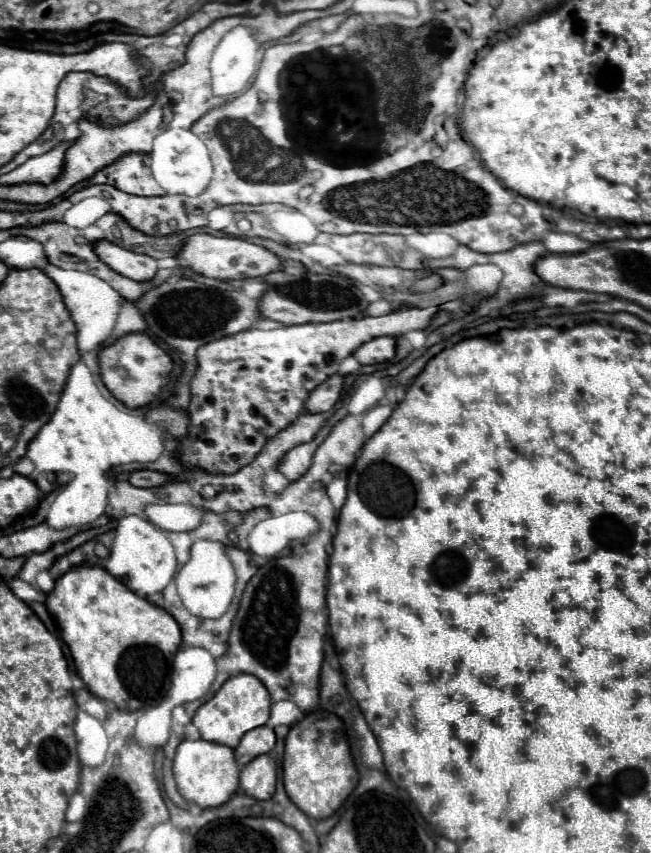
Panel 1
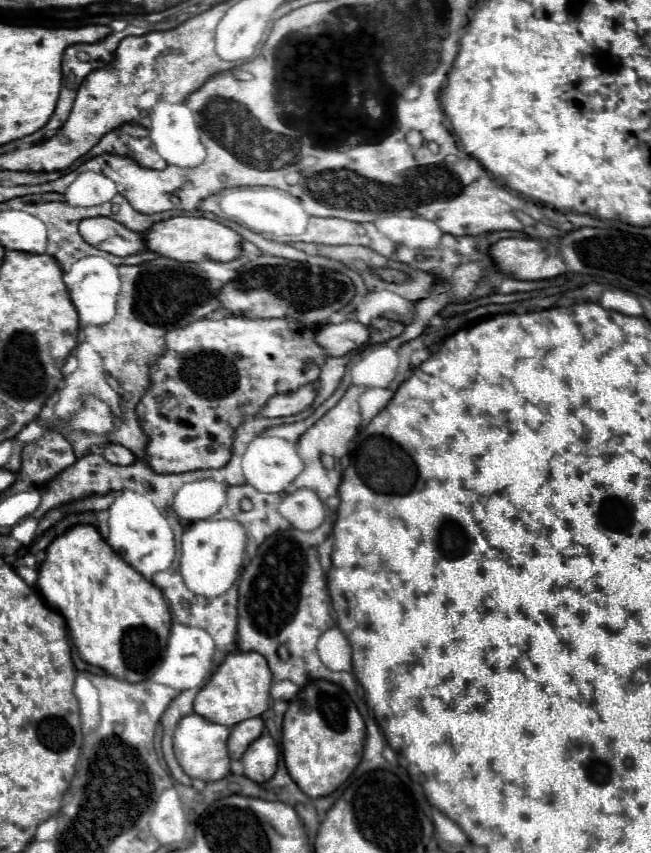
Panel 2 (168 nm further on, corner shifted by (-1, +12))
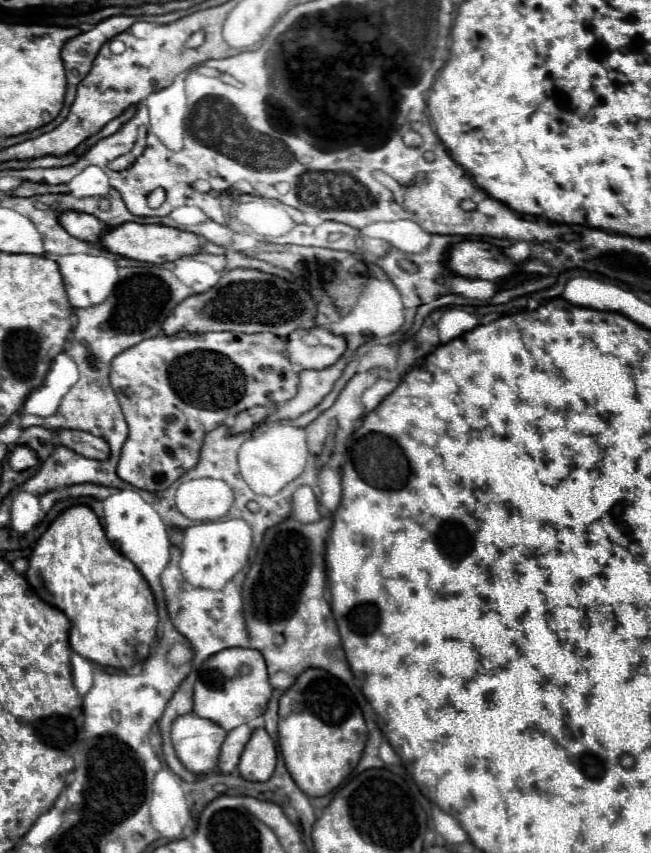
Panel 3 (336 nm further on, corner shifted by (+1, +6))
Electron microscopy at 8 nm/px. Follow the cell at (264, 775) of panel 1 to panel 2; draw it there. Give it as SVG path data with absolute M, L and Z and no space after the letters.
M268 733L252 741L252 745L246 749L242 757L244 775L256 783L266 783L268 779L272 779L276 763L278 763L278 747Z

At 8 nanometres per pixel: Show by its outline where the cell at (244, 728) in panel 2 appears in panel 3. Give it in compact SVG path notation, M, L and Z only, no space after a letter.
M240 725L236 729L232 729L224 743L222 743L222 751L220 751L220 761L218 761L218 771L222 773L232 773L238 767L240 755L248 743L252 735L252 729L248 725Z

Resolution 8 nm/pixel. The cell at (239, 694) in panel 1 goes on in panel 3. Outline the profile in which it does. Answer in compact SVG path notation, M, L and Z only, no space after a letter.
M232 647L220 651L218 655L212 655L210 659L206 659L206 663L202 663L198 681L194 685L194 713L230 731L262 715L270 697L272 687L268 683L266 663L260 651Z

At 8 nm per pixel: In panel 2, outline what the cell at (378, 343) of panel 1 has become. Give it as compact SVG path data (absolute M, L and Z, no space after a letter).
M342 321L342 323L324 323L316 327L316 343L330 355L342 357L364 343L368 343L370 331L358 321Z

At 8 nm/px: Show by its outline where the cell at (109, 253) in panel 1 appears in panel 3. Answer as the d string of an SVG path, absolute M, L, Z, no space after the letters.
M76 211L62 213L60 223L72 237L86 243L94 243L94 245L98 245L100 237L108 231L108 227L100 219L88 213L76 213Z

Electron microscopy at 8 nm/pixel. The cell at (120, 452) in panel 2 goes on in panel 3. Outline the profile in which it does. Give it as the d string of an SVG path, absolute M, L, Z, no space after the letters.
M64 429L64 431L58 431L56 433L56 439L60 439L60 443L88 459L98 459L98 461L104 461L108 459L110 455L110 447L108 443L102 439L102 437L94 437L86 431L70 431L70 429Z

